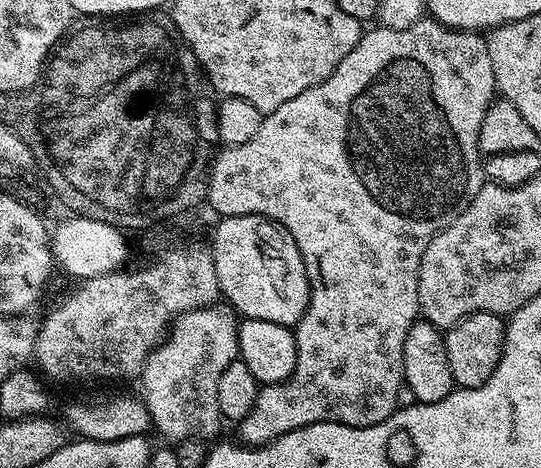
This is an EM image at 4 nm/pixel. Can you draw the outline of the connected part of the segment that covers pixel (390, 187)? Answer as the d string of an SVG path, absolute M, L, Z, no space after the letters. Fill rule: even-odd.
M425 19L414 23L414 27L406 27L402 31L394 31L383 27L375 27L363 34L360 41L352 48L350 55L346 55L346 59L342 59L342 63L338 63L338 67L334 67L334 71L322 83L311 85L306 91L302 91L302 95L294 95L294 99L290 99L286 103L282 103L282 107L278 107L273 113L265 113L262 119L262 127L258 127L258 132L254 134L246 143L238 143L237 145L229 145L221 148L215 154L214 160L210 166L208 175L208 196L207 204L212 204L212 209L216 215L220 217L237 217L238 215L250 215L256 213L259 217L267 217L269 221L276 222L277 225L287 231L294 239L294 243L298 247L298 251L302 255L302 263L306 263L306 275L308 276L308 286L310 287L310 299L306 311L302 315L302 319L294 326L296 335L296 362L294 363L294 371L284 381L279 381L273 385L261 384L258 391L258 399L254 399L254 407L250 407L250 415L246 415L238 423L240 429L239 440L245 445L253 447L258 445L269 445L274 439L278 439L283 433L289 433L295 429L301 429L307 425L314 423L322 423L323 421L333 421L334 423L342 423L359 427L361 425L373 425L374 423L382 423L391 413L395 413L398 406L398 387L405 384L404 369L403 369L403 345L406 343L407 333L410 331L413 324L421 316L422 310L420 300L418 299L418 279L420 278L420 264L422 263L422 255L426 251L426 247L430 243L430 239L438 231L442 231L442 227L446 227L450 223L454 223L454 219L458 219L458 215L462 215L462 211L466 211L466 207L470 207L470 203L474 199L474 195L478 195L480 186L485 184L486 174L482 164L480 155L480 128L482 127L482 119L486 115L486 111L492 105L494 98L497 96L498 90L496 80L494 79L494 67L490 63L490 51L488 50L487 40L479 32L465 31L463 29L452 29L444 25L441 21Z

